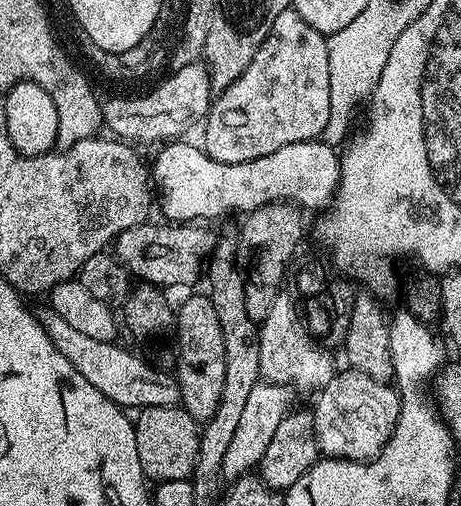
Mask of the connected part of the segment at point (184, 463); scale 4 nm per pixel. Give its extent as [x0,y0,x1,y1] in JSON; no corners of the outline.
[132,405,202,481]

